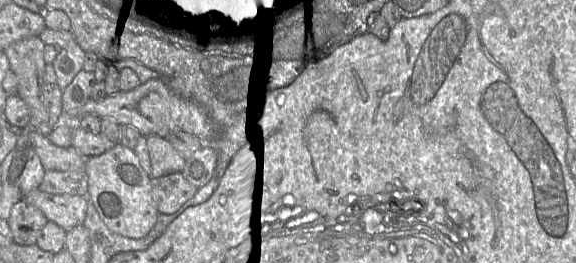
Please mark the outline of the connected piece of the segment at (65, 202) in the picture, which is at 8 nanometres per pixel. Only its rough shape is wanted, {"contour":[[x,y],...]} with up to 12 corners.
{"contour":[[40,188],[22,200],[66,231],[84,223],[85,196]]}

